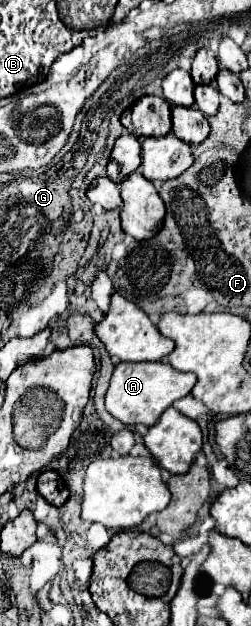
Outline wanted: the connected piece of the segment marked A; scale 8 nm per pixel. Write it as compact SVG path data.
M121 362L115 366L115 372L111 376L111 386L105 396L105 406L113 418L121 420L125 426L137 426L133 422L153 426L159 416L179 398L191 394L191 386L195 384L195 374L183 374L177 372L167 362Z

